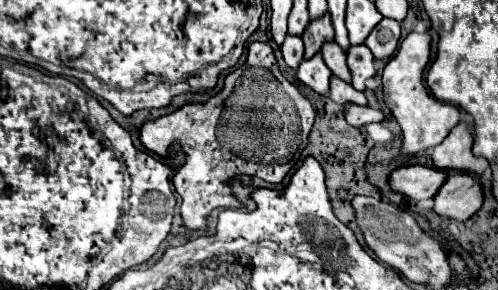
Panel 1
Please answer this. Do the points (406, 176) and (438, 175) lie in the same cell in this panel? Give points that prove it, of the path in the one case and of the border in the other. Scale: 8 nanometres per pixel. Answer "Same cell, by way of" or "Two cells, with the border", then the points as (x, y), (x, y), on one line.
Same cell, by way of (422, 177)

